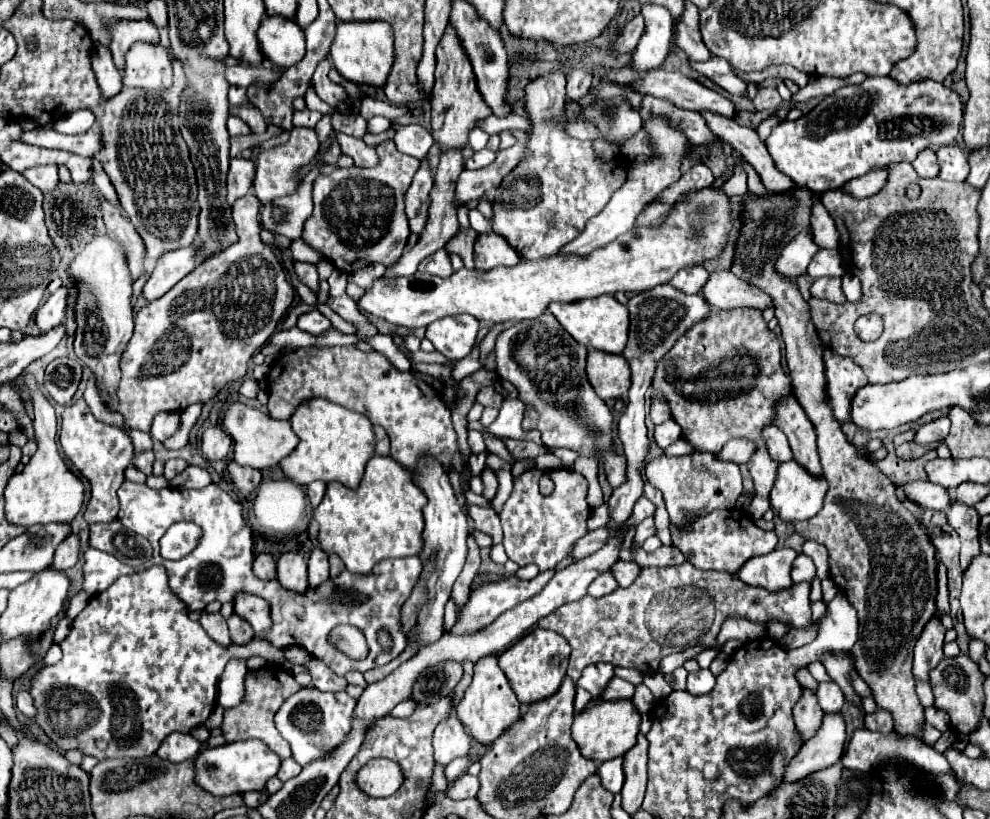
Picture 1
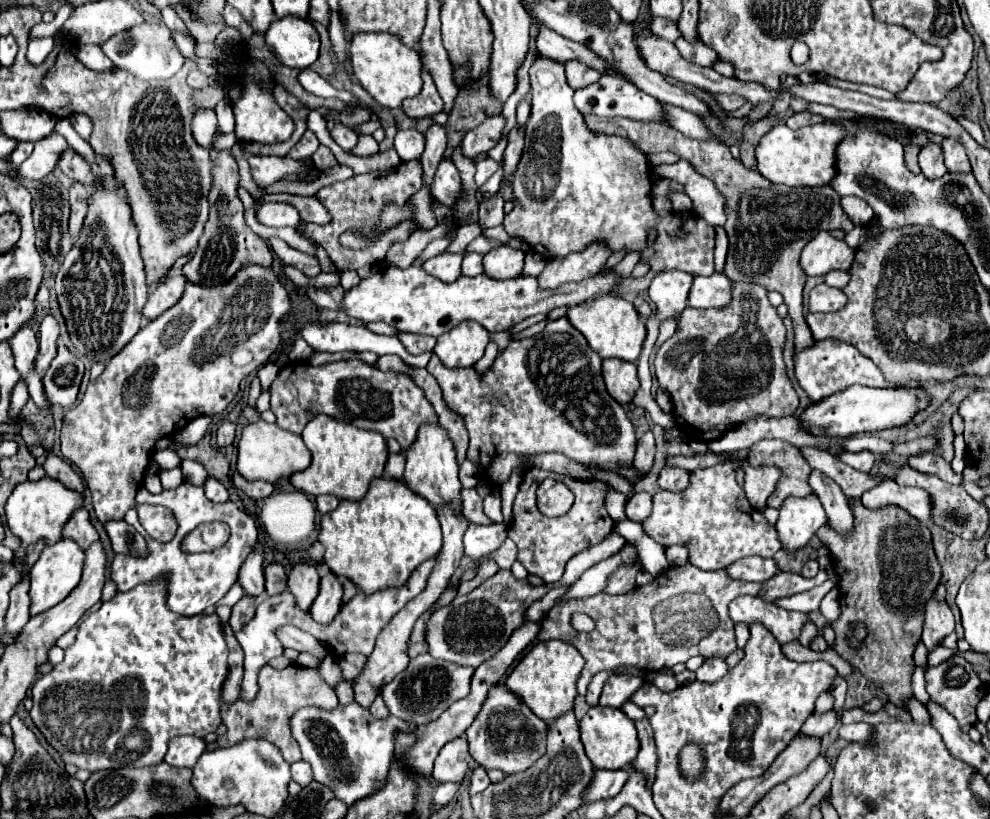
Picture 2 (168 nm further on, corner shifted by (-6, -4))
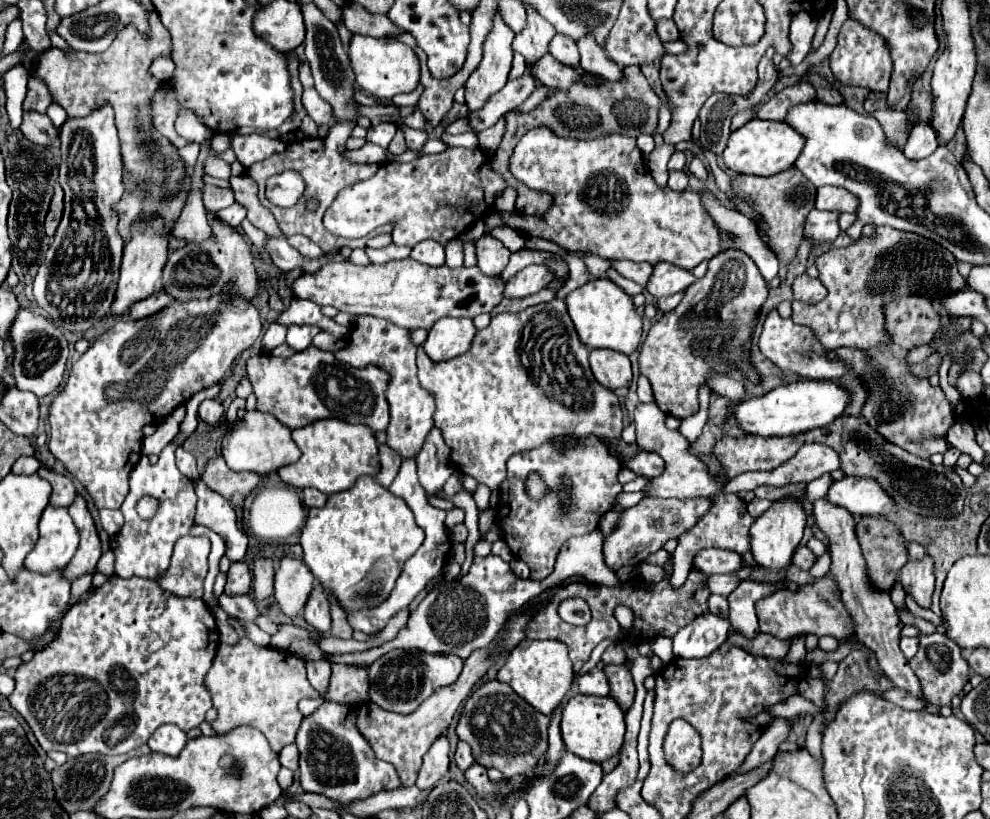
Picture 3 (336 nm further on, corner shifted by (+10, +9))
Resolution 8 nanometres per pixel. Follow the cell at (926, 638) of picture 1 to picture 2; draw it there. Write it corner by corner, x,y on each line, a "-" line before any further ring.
932,598
926,604
924,634
922,634
922,642
928,648
928,652
938,648
942,644
942,640
952,630
954,630
954,614
952,614
952,610
948,608
946,602
938,602
936,598

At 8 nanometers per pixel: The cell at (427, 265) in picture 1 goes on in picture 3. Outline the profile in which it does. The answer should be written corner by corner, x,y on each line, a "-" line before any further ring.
420,241
416,247
412,247
410,257
420,263
438,267
438,265
444,265
444,247
436,241

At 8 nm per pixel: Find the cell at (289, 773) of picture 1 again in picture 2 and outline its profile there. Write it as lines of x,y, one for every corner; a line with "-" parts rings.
302,760
300,762
294,762
292,764
292,780
298,782
300,786
308,786
310,780
312,780
312,770
308,764
304,764

